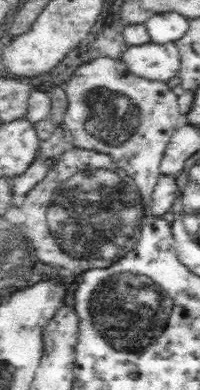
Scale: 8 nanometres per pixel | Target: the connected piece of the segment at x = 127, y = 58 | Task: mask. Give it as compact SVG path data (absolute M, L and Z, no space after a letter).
M174 42L129 45L121 56L128 70L148 80L166 82L177 76L180 59Z

